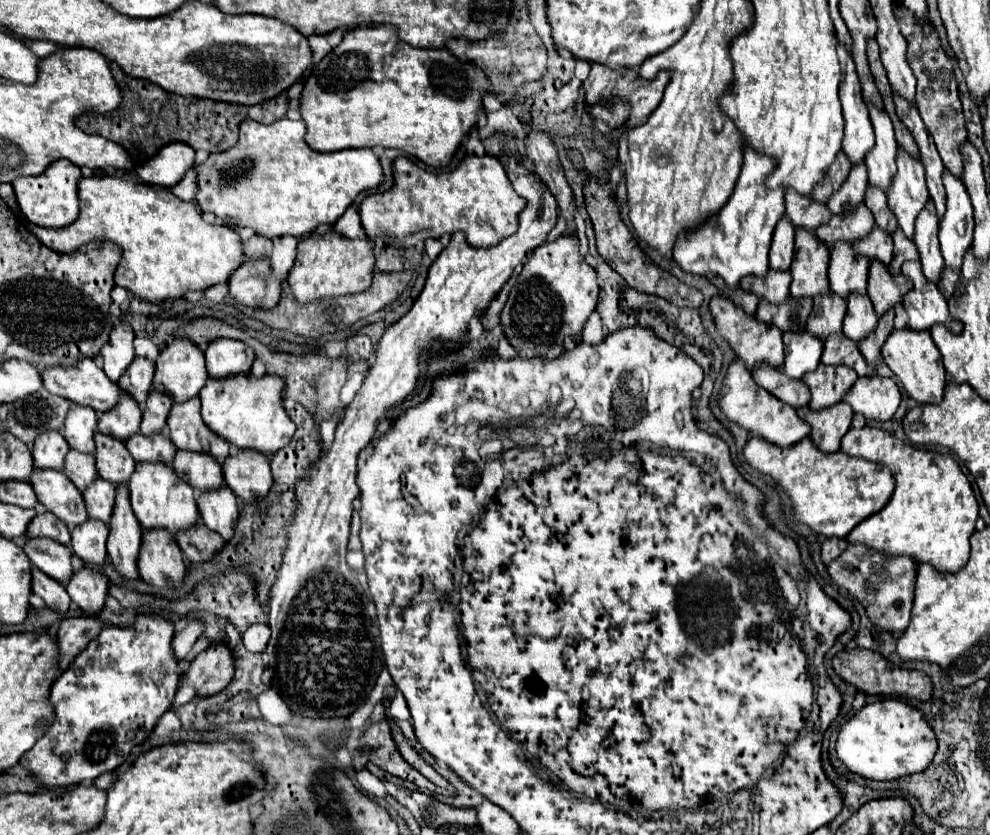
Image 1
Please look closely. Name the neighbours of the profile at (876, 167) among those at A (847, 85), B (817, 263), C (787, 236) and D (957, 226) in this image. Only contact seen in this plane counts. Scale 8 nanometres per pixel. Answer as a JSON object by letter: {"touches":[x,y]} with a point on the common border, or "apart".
{"A":{"touches":[873,132]},"B":"apart","C":"apart","D":"apart"}

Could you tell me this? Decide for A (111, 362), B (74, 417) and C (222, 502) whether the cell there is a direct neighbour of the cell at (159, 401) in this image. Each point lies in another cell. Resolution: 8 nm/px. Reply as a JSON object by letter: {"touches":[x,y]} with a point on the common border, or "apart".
{"A":"apart","B":"apart","C":"apart"}

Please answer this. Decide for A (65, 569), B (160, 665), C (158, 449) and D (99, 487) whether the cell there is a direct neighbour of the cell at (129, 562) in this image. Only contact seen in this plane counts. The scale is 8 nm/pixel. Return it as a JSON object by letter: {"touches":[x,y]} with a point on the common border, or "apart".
{"A":"apart","B":"apart","C":"apart","D":{"touches":[114,505]}}

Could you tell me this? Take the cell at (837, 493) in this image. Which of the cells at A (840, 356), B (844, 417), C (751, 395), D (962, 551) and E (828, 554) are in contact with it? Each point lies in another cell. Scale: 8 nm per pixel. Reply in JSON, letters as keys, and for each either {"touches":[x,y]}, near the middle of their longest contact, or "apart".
{"A":"apart","B":{"touches":[818,447]},"C":{"touches":[775,443]},"D":{"touches":[891,494]},"E":{"touches":[834,536]}}

